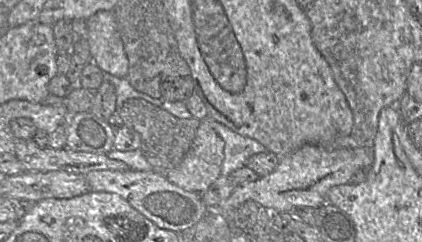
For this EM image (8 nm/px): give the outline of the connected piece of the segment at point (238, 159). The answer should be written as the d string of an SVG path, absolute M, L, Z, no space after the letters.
M210 120L210 124L225 142L222 176L230 175L233 171L246 166L252 155L267 151L257 140L239 134L217 120Z

